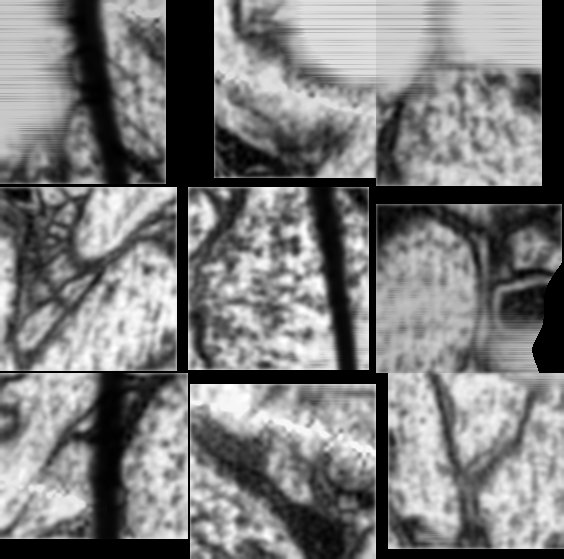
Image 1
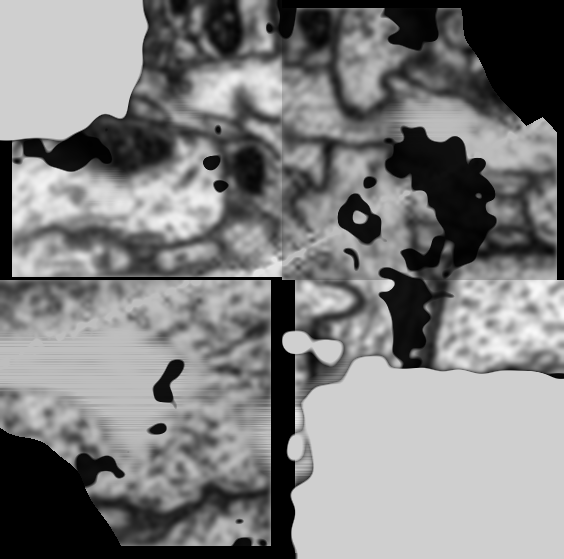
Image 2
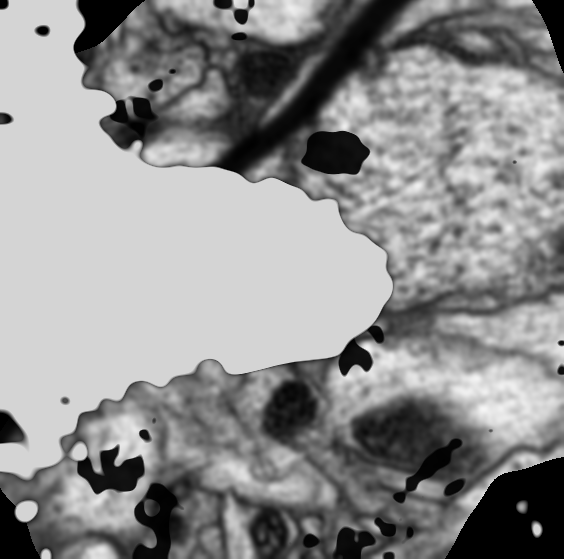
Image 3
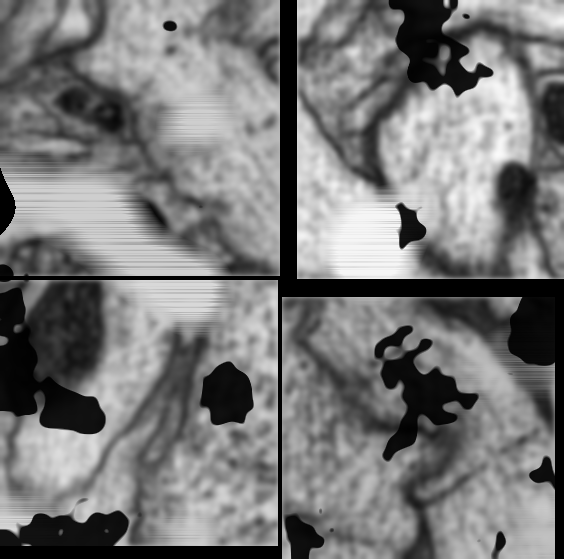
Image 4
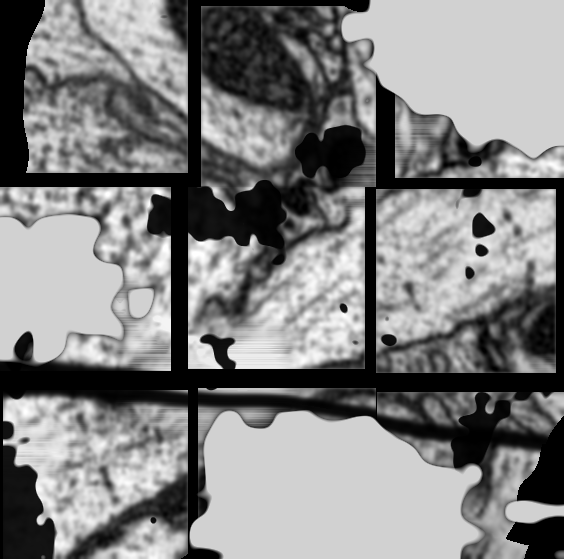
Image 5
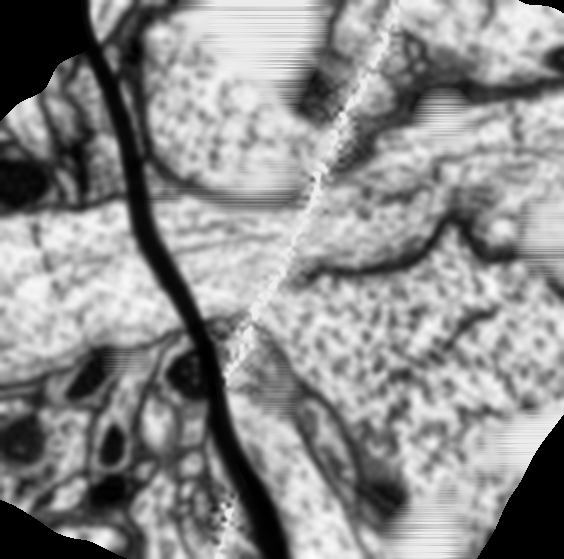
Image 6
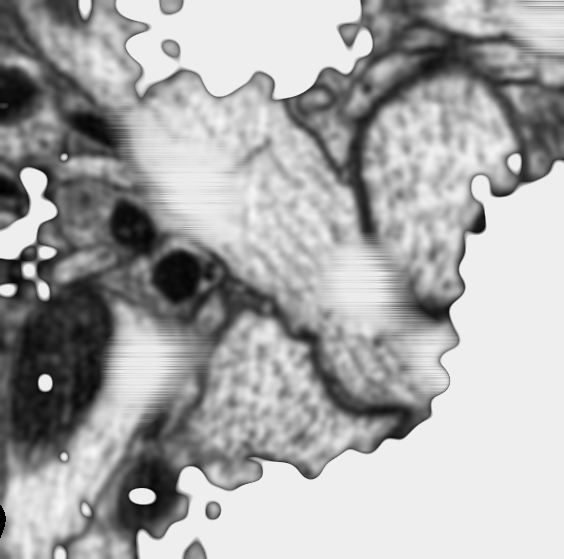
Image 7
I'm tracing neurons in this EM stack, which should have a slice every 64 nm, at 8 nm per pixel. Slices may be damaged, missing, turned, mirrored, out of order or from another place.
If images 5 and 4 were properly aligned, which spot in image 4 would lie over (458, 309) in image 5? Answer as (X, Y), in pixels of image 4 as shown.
(261, 77)

